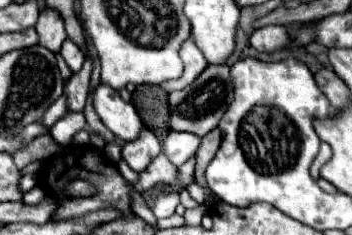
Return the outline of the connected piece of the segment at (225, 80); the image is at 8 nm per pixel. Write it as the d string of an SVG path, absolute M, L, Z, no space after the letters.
M207 66L205 72L191 86L169 94L169 128L205 136L207 132L217 128L231 100L233 100L233 82L229 76L229 66Z

